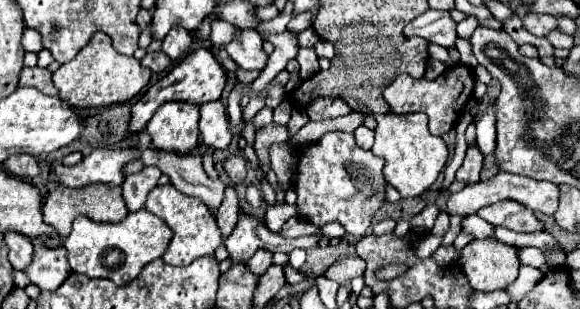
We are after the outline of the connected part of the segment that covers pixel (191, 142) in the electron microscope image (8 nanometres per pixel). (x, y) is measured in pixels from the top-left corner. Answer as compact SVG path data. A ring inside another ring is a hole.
M192 102L160 104L156 114L146 124L146 130L152 136L152 146L178 154L194 150L200 140L198 110L200 106Z

